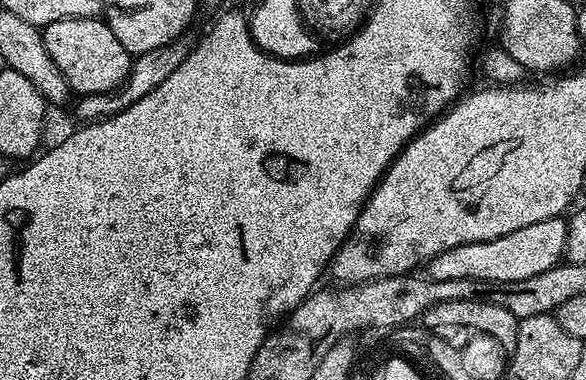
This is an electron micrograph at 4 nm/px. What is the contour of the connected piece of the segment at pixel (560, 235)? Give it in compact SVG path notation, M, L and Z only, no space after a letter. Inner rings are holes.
M554 216L545 222L533 222L533 226L521 226L521 230L513 230L513 234L501 234L501 238L493 238L489 242L469 242L465 246L453 246L453 250L445 250L427 261L425 272L437 282L453 282L457 278L484 280L490 284L521 282L524 278L533 278L536 274L545 274L545 270L554 268L564 259L566 250L567 220Z

